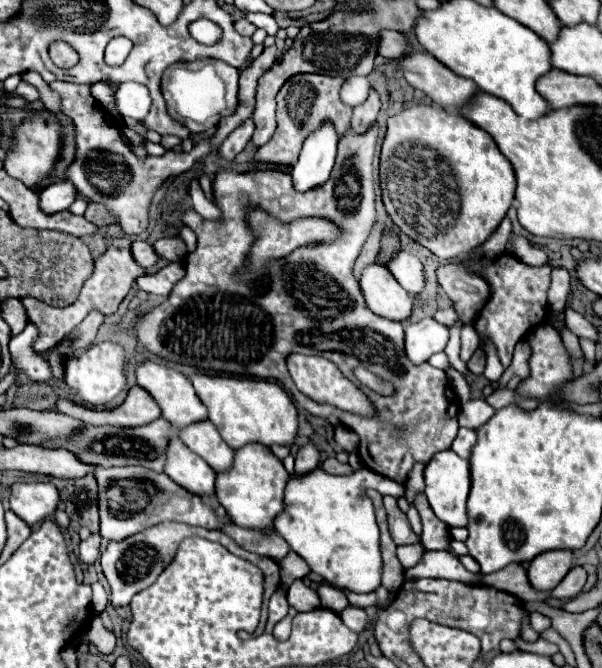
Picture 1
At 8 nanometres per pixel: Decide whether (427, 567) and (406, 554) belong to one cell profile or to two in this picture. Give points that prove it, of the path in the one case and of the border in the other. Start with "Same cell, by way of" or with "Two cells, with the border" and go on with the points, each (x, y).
Two cells, with the border (405, 570), (414, 567), (416, 564), (418, 564), (418, 562), (420, 562), (422, 556), (424, 555), (425, 549)

